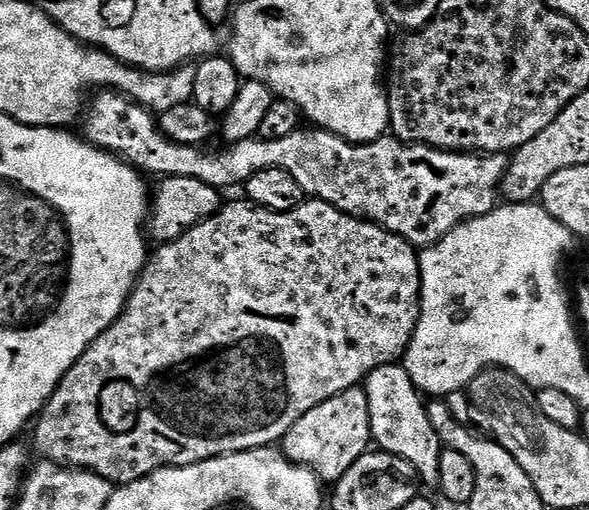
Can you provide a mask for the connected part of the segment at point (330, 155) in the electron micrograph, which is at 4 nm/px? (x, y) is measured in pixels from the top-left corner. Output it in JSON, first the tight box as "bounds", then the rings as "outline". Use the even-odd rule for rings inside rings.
{"bounds":[83,91,507,247],"outline":[[[112,91],[98,92],[88,102],[83,113],[84,121],[84,140],[90,145],[115,154],[142,174],[157,173],[158,178],[203,179],[203,183],[211,183],[211,187],[225,191],[228,185],[240,186],[247,179],[251,179],[255,171],[282,169],[291,175],[291,179],[295,179],[295,183],[299,183],[299,187],[303,187],[306,198],[325,201],[347,215],[383,227],[405,241],[410,241],[414,247],[434,245],[435,242],[450,236],[464,221],[482,217],[492,211],[499,201],[501,180],[507,164],[506,154],[503,153],[452,153],[446,149],[432,149],[429,145],[411,145],[397,140],[392,135],[380,137],[379,140],[366,145],[352,145],[339,135],[316,127],[302,127],[284,139],[264,141],[260,135],[248,137],[245,141],[226,144],[226,149],[208,153],[208,148],[180,145],[167,139],[167,135],[163,135],[158,118],[150,110],[130,97]]]}

